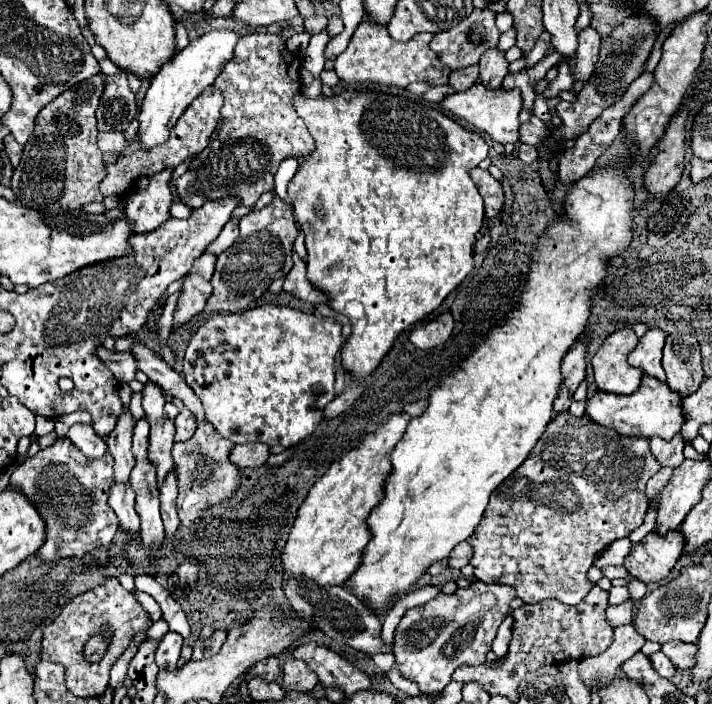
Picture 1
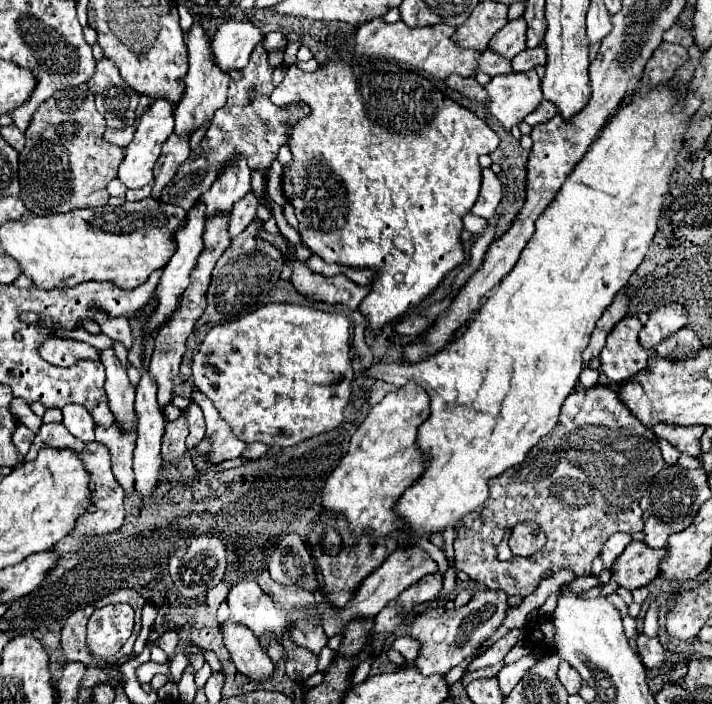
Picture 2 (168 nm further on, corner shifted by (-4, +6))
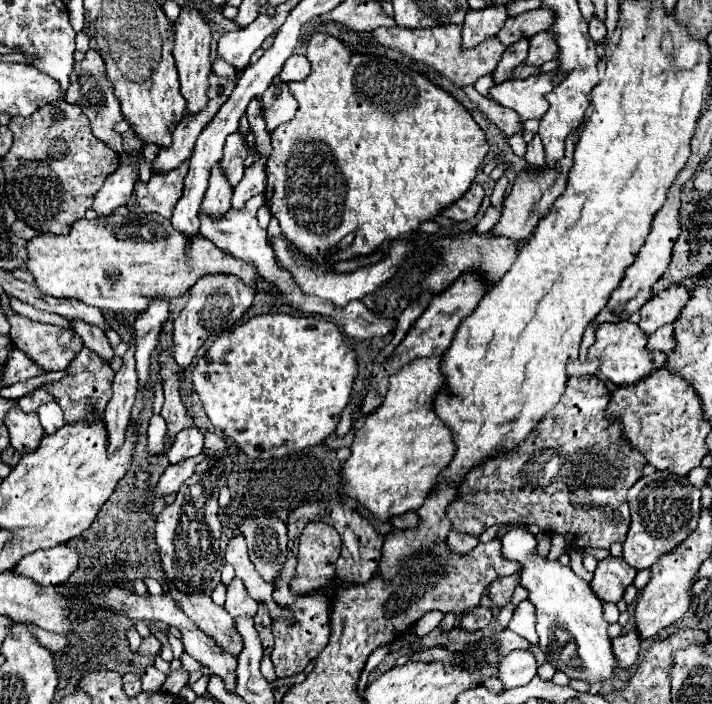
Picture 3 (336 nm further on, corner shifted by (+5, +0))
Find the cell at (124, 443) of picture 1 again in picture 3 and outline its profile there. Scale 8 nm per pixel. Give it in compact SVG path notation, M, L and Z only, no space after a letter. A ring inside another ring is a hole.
M69 320L69 326L81 336L83 344L89 350L97 352L105 362L109 362L113 358L113 348L111 348L111 344L101 328L93 326L93 324L85 324L83 320Z

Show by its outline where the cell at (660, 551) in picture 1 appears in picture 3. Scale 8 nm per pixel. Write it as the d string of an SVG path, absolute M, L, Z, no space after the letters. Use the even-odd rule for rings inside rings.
M605 558L599 562L589 588L601 602L619 602L625 594L625 588L633 584L637 570L629 568L623 558Z

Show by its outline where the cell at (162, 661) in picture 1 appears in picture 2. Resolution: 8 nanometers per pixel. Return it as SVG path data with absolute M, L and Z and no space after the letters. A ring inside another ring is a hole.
M168 630L168 632L164 632L164 636L158 640L158 646L172 658L174 652L176 652L176 644L178 644L178 640L180 640L178 632L176 632L176 630Z

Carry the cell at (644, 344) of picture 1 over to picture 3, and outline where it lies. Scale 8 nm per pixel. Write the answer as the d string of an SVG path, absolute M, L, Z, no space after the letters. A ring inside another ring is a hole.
M671 284L665 290L657 292L643 308L641 308L641 322L639 326L649 336L663 324L671 324L679 318L683 306L691 298L687 286Z

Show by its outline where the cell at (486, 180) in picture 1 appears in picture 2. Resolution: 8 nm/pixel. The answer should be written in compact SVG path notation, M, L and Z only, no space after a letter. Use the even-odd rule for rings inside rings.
M484 168L480 196L472 208L472 214L490 220L490 218L494 218L500 200L502 200L502 182L490 168Z

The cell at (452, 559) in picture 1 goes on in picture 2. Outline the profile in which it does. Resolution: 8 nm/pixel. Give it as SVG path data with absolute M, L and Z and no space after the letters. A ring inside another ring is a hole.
M448 528L444 534L434 534L434 536L430 536L430 542L444 552L448 564L454 562L454 548L452 548L452 544L454 544L456 538L458 538L458 532L452 530L452 528Z

